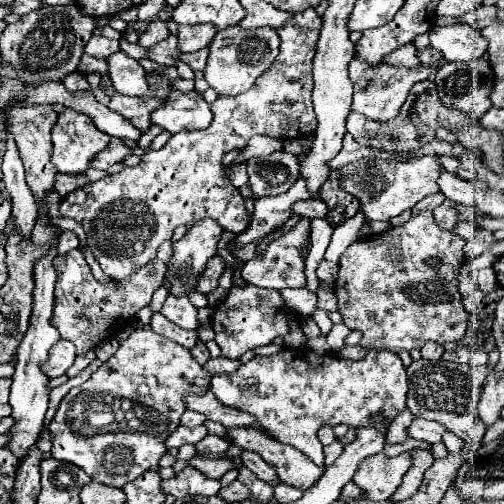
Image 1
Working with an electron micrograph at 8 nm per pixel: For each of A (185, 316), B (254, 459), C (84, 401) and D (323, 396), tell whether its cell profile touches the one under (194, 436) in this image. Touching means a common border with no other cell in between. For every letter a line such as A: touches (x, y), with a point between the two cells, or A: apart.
A: apart
B: apart
C: touches (168, 437)
D: apart

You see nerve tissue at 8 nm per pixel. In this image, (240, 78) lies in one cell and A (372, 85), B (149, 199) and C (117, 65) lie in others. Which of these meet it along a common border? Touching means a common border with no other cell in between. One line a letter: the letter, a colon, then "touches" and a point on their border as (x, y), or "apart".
A: apart
B: touches (262, 74)
C: apart

